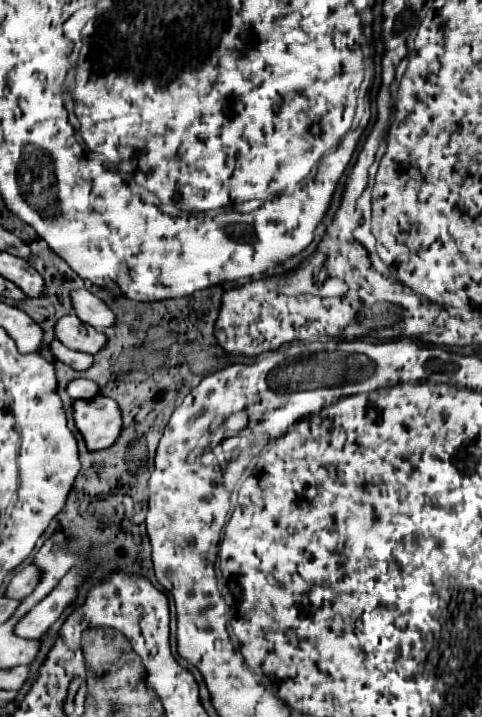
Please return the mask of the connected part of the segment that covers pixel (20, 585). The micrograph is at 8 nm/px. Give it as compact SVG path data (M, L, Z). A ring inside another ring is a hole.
M28 565L22 571L18 571L18 575L12 577L12 581L8 583L4 595L10 597L10 599L24 599L26 595L32 593L32 589L36 587L38 579L40 579L38 567L34 569L34 565Z

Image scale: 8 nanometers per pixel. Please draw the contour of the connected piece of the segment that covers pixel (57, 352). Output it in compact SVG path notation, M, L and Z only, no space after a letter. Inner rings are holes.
M54 339L50 345L50 351L54 353L56 359L60 359L62 363L74 367L74 369L88 369L92 365L92 355L88 353L80 353L80 351L72 351L72 349L66 349L58 339Z

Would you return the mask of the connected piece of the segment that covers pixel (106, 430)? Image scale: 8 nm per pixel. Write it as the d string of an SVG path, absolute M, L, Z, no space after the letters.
M98 395L90 401L72 401L72 411L88 451L106 449L118 439L122 431L122 415L114 399Z

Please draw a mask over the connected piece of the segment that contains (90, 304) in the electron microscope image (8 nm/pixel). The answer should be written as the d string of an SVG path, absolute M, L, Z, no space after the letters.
M72 289L70 299L72 299L74 313L80 321L96 327L98 331L114 325L114 313L94 293L86 289Z

